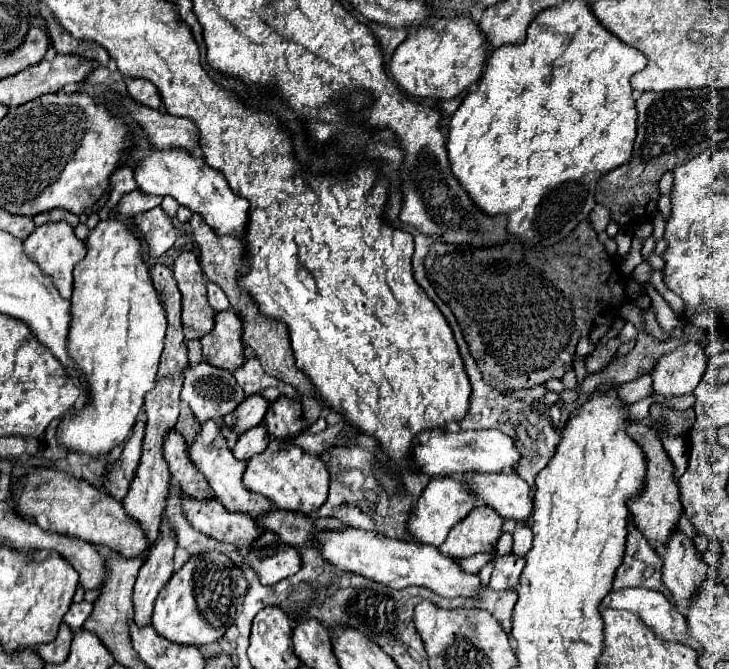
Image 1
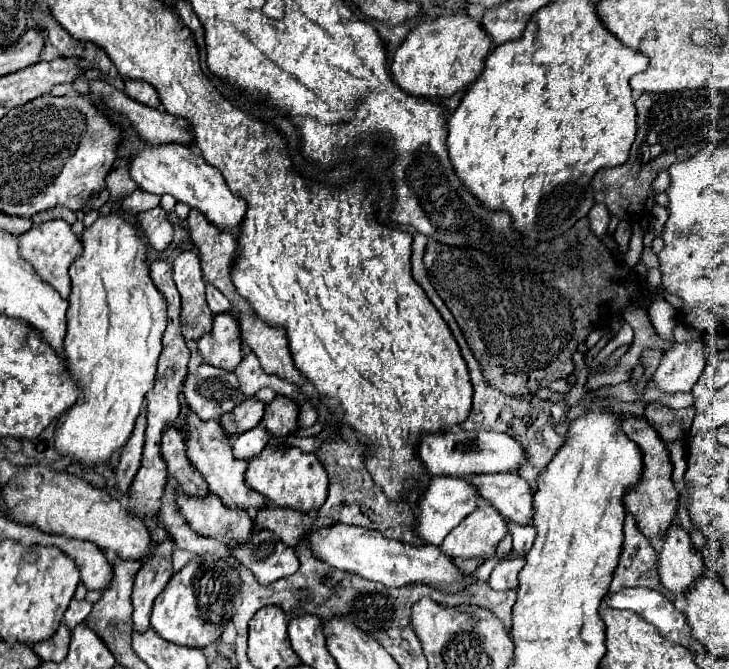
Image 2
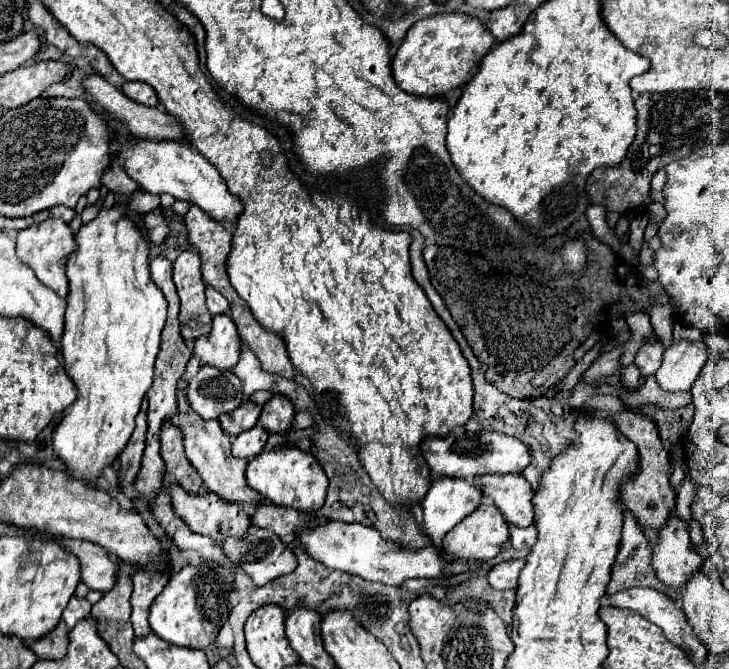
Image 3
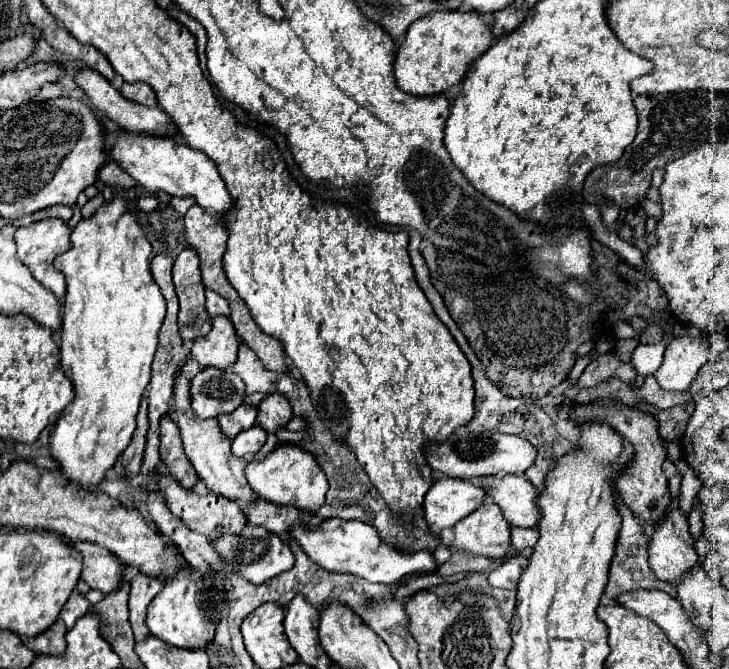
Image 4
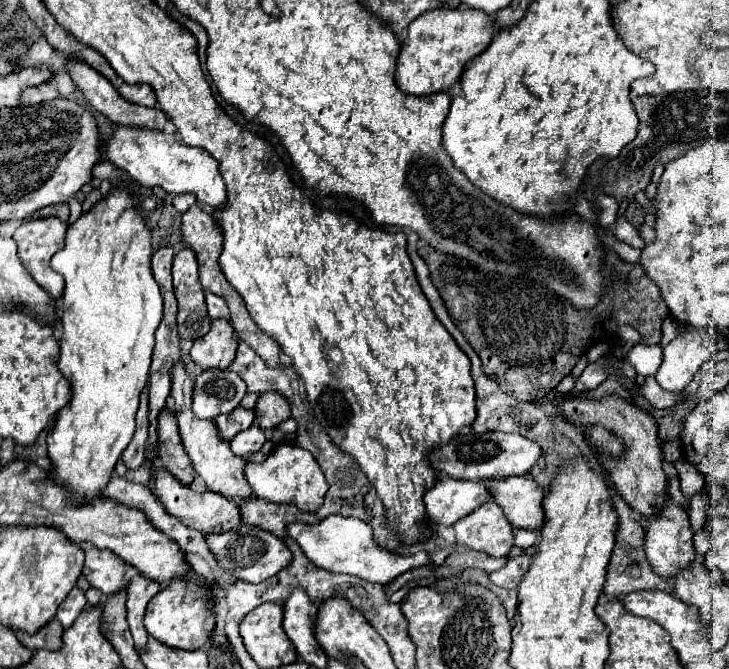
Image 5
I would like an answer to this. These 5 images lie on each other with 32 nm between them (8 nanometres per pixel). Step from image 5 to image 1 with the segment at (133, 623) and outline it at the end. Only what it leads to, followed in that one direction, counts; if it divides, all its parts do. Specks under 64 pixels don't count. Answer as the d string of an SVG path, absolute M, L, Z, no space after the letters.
M162 520L162 538L156 540L154 548L150 550L148 558L144 560L136 584L134 584L134 622L136 626L144 628L150 624L154 600L160 594L160 590L166 586L170 576L174 574L172 568L172 558L176 550L176 538L172 528L168 526L166 520Z

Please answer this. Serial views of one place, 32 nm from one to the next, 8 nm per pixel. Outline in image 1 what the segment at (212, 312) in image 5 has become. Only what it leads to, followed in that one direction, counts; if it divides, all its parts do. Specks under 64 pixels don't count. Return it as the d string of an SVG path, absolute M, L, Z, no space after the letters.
M206 282L208 286L208 304L212 306L214 312L222 312L222 310L228 310L230 308L230 302L226 298L226 294L212 282Z

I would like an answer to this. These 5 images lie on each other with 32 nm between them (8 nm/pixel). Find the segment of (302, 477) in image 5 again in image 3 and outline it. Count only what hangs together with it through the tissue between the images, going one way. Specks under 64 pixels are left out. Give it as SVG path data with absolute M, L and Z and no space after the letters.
M278 446L270 452L262 452L252 462L248 462L246 480L264 500L304 512L320 510L324 506L328 490L328 478L318 460L310 452L300 450L298 446Z

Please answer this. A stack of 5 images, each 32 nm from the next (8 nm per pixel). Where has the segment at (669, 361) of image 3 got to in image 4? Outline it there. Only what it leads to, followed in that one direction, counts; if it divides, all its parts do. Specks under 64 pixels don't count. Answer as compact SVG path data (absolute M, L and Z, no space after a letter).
M676 336L664 352L664 362L654 374L664 390L686 390L696 372L712 356L708 336Z

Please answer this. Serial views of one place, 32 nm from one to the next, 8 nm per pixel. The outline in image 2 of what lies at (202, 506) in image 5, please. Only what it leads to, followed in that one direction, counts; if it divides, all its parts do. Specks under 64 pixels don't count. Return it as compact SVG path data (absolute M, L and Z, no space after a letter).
M176 490L178 514L190 524L198 534L210 536L220 542L244 540L252 532L252 518L246 510L228 508L218 496L208 494L204 498L188 496L182 490Z

